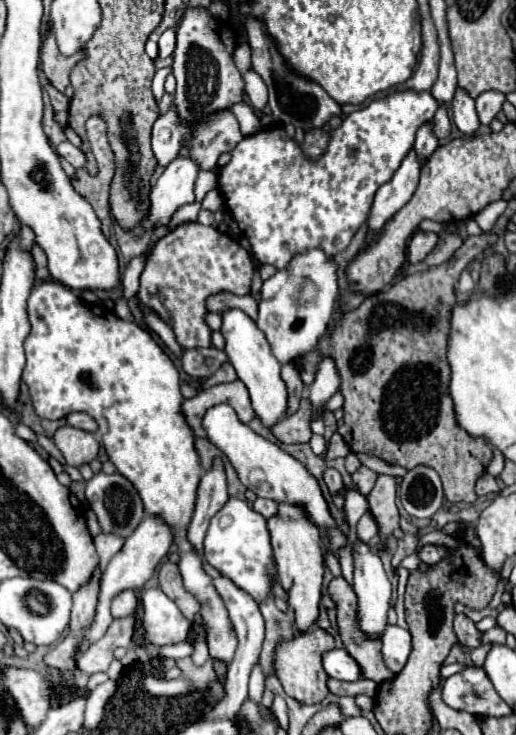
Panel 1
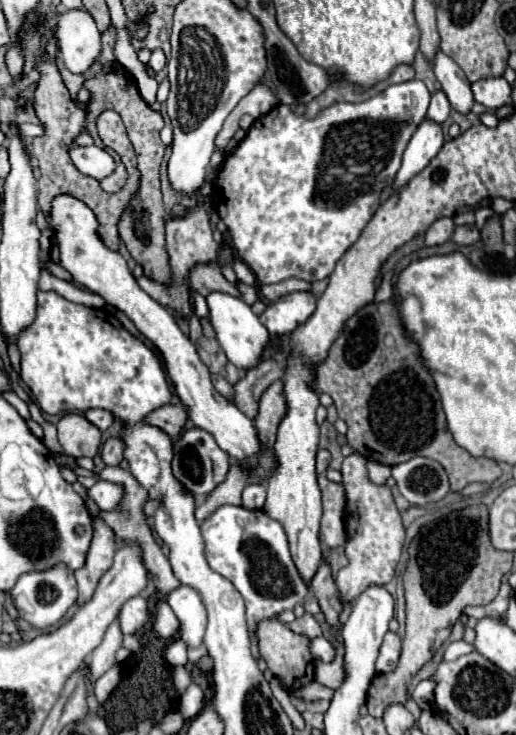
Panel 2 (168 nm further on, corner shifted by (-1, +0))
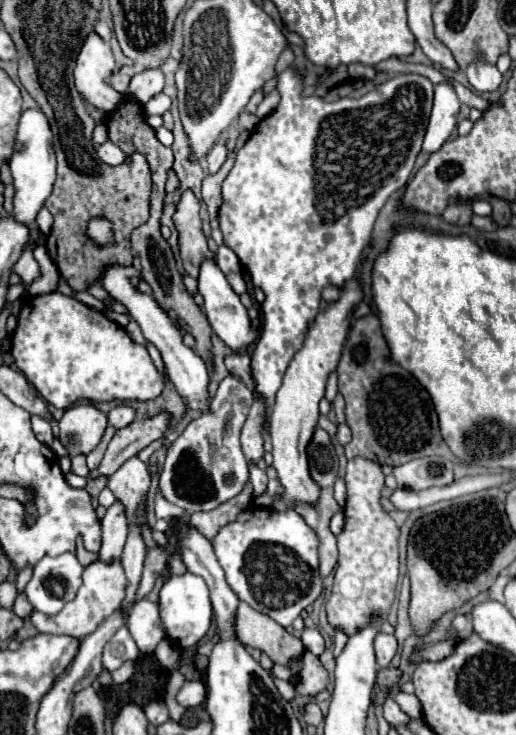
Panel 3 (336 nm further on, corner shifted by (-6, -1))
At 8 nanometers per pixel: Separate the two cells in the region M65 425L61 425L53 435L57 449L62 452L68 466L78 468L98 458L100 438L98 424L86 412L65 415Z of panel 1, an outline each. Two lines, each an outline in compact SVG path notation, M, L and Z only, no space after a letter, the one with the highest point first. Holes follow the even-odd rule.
M74 412L69 415L65 415L65 422L69 426L74 426L74 428L80 428L88 432L93 432L97 434L99 429L98 424L92 416L86 414L86 412Z
M69 424L61 425L56 430L53 441L57 449L62 452L66 464L75 468L97 459L102 445L98 434L74 428Z

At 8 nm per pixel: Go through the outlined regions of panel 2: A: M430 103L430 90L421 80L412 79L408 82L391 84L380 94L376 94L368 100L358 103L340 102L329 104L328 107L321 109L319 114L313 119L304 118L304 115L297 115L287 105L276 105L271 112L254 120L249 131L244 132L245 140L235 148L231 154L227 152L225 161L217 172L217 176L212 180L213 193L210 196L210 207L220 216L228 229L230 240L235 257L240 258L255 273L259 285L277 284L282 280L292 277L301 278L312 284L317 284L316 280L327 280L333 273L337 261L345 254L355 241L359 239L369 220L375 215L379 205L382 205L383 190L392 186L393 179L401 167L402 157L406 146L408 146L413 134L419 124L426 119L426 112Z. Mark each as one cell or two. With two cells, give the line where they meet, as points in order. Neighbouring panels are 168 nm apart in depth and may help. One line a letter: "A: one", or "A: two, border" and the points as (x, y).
A: one

